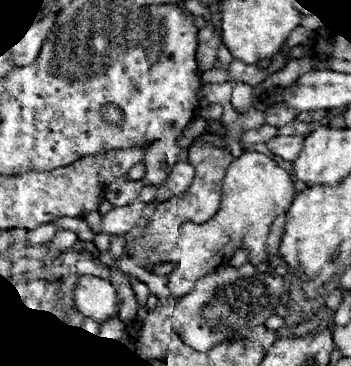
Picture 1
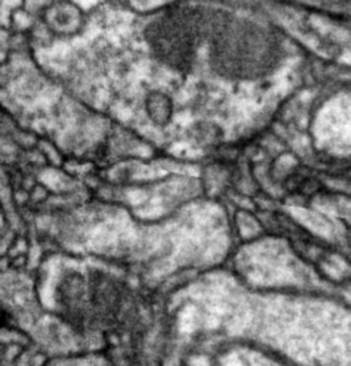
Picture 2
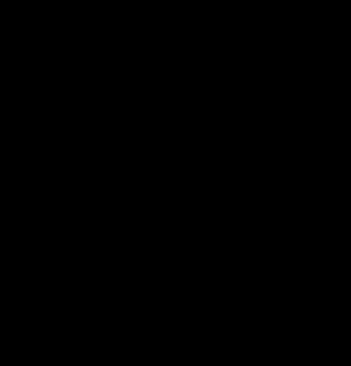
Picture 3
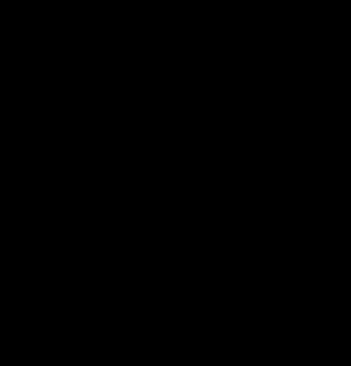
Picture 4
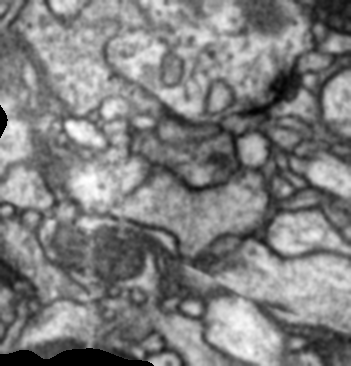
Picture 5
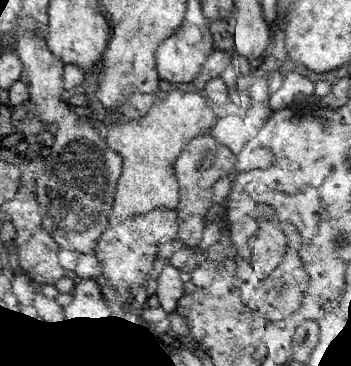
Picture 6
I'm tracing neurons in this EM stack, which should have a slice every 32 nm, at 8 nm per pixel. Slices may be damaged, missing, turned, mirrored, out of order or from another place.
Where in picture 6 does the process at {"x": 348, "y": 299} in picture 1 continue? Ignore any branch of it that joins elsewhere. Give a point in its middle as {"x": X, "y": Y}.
{"x": 18, "y": 93}

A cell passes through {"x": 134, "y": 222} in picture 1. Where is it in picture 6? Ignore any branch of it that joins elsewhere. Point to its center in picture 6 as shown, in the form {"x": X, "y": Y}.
{"x": 169, "y": 291}

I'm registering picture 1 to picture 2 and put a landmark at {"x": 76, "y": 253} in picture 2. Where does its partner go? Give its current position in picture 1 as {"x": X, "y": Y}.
{"x": 187, "y": 290}

